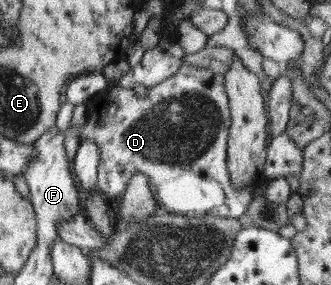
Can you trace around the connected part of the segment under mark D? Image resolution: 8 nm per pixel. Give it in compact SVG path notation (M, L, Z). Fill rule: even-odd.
M182 65L178 68L178 72L173 76L170 76L167 80L162 81L158 85L154 85L148 89L146 97L138 97L134 93L133 87L126 82L121 85L109 85L102 92L94 94L92 98L84 103L88 110L86 110L86 122L82 124L80 128L80 139L86 139L86 141L94 141L98 147L100 147L100 165L97 171L97 191L103 193L107 199L114 200L126 193L126 187L130 185L130 181L137 174L144 175L147 178L150 189L154 193L154 199L158 203L158 208L161 211L168 212L169 214L178 214L181 216L203 216L206 214L212 214L218 217L225 218L241 218L244 219L244 215L249 209L252 199L254 199L254 193L258 189L261 189L263 185L256 186L244 186L244 188L236 188L233 186L233 181L229 177L229 171L227 166L227 145L228 145L228 131L231 125L229 99L225 90L225 79L222 74L214 73L214 71L208 68L198 68L194 65Z

